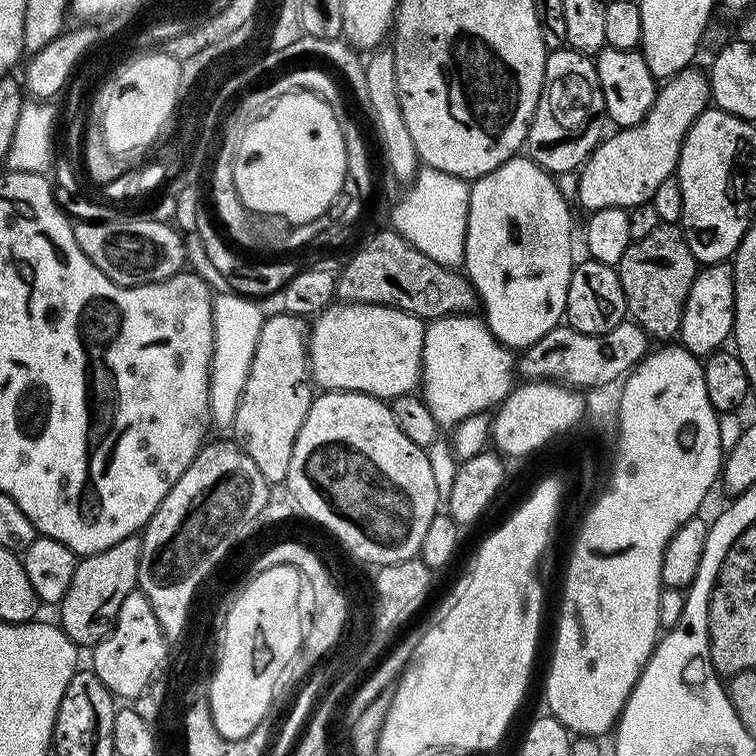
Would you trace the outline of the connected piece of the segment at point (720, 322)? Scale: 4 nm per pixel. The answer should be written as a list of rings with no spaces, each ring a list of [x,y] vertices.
[[[731,263],[709,264],[701,267],[695,276],[690,292],[687,295],[686,306],[680,319],[681,347],[687,349],[698,358],[706,358],[719,351],[727,338],[733,335],[736,322],[736,283],[735,269]]]

